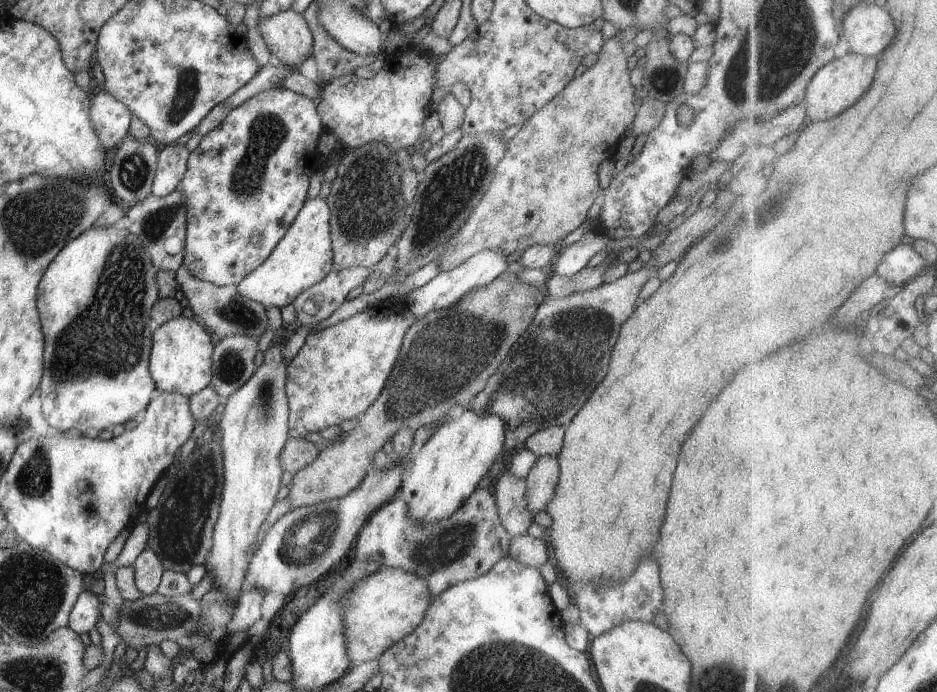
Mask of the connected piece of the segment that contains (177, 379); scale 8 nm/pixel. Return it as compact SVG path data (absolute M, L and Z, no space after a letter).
M180 315L161 324L152 333L149 371L156 389L191 397L209 386L212 380L213 348L209 332L193 319Z

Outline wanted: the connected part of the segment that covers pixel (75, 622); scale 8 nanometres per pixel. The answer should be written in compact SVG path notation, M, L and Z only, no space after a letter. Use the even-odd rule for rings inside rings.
M84 590L70 611L68 627L79 635L90 632L101 617L98 595Z

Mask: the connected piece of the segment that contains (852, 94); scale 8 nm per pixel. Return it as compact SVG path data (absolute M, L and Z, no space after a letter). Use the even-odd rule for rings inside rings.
M850 50L845 57L828 63L808 87L807 107L810 121L827 121L840 116L860 102L874 86L880 66L879 57L871 57Z

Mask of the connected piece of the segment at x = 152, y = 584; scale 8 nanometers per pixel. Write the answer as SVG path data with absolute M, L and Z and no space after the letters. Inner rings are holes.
M148 544L133 563L136 590L143 596L156 593L163 574L162 558Z

